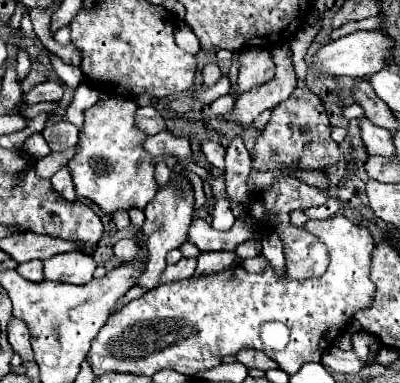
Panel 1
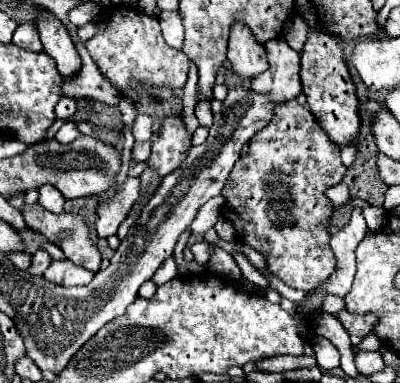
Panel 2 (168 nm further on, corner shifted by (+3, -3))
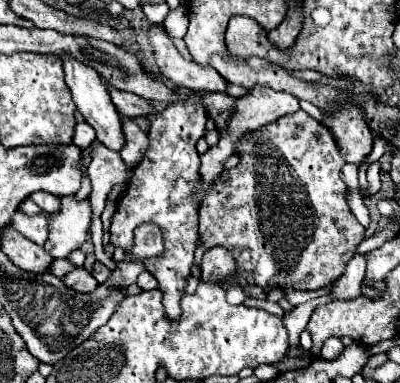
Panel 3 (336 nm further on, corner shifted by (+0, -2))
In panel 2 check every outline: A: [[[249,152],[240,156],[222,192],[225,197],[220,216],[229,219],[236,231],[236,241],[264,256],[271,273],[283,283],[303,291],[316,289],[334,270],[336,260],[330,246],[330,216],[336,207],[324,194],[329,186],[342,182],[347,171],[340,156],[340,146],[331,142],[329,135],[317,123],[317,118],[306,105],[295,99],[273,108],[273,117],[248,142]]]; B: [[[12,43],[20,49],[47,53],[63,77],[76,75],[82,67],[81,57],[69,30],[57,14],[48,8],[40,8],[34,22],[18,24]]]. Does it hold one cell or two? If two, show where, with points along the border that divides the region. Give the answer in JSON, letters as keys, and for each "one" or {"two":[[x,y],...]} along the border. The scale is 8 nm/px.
{"A":"one","B":{"two":[[34,21],[38,36],[44,51]]}}

